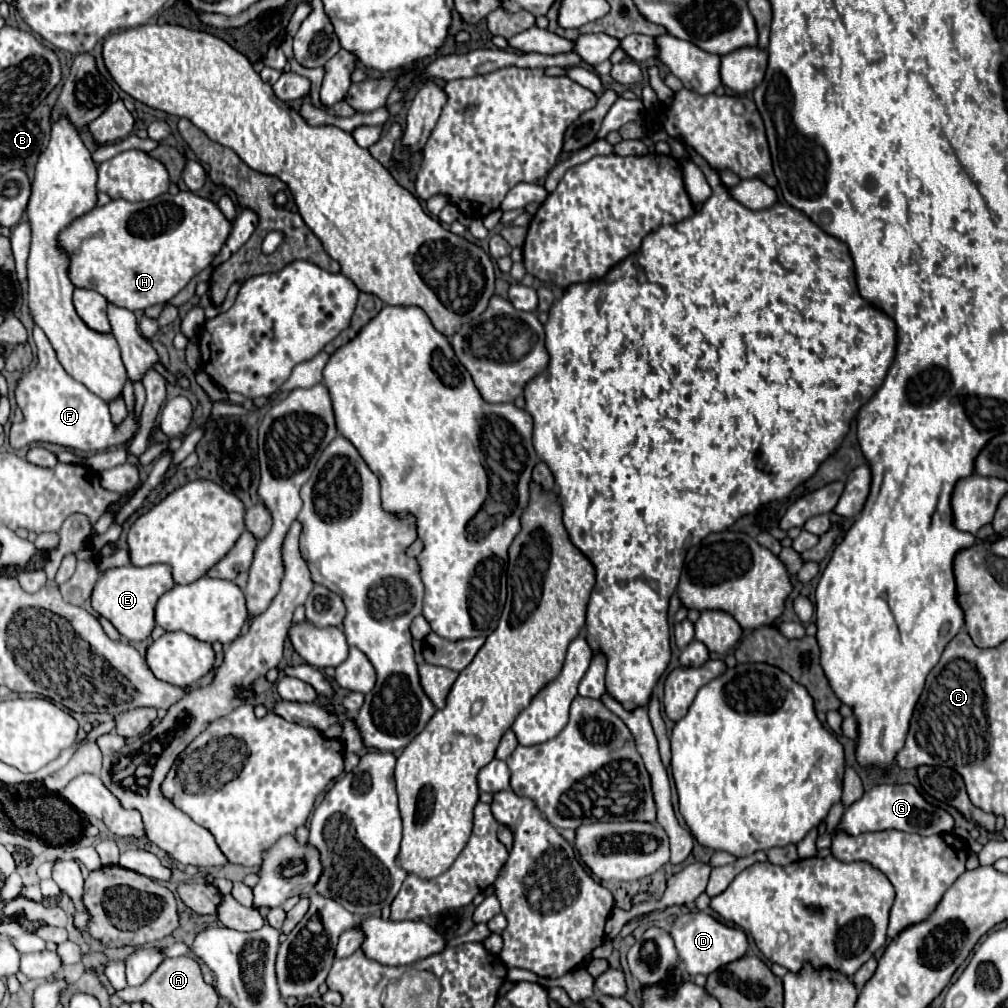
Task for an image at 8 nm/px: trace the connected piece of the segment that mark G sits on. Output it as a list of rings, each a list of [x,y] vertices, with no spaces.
[[[877,785],[871,791],[867,791],[859,801],[855,801],[843,815],[839,829],[859,835],[867,831],[883,831],[883,829],[899,829],[905,833],[917,833],[917,835],[935,835],[935,833],[951,833],[955,829],[953,817],[931,803],[925,801],[925,797],[917,791],[915,785]]]

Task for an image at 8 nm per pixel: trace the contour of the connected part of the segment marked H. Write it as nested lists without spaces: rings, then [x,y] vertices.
[[[179,191],[177,195],[165,193],[151,201],[131,203],[125,199],[117,199],[109,201],[103,207],[95,207],[93,211],[75,219],[59,235],[59,245],[71,257],[69,277],[75,287],[99,291],[107,301],[129,311],[137,311],[169,301],[197,273],[207,269],[215,255],[221,251],[225,239],[231,233],[231,227],[233,223],[221,213],[217,203],[213,203],[211,199],[203,199],[191,191]]]

